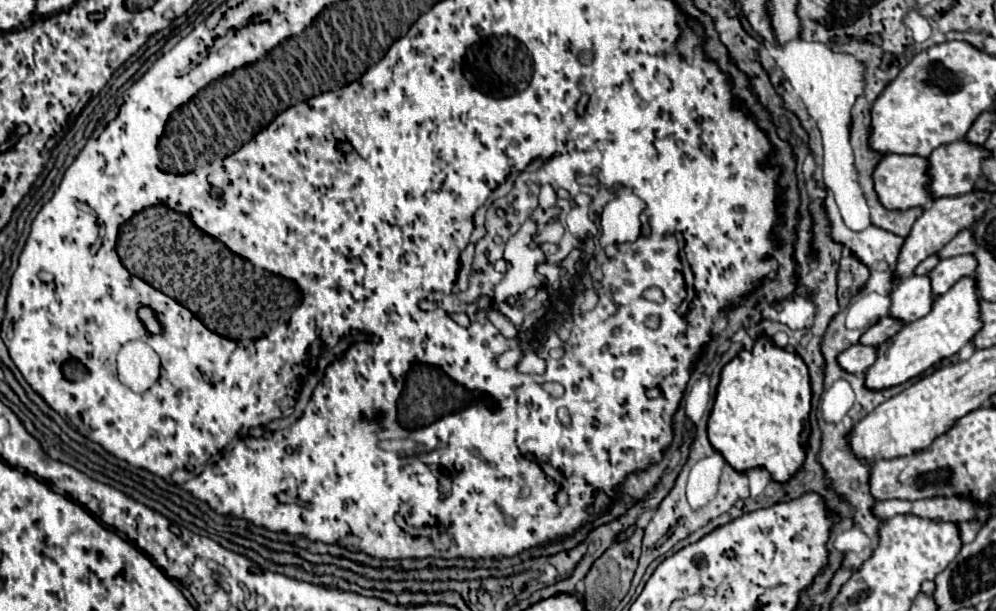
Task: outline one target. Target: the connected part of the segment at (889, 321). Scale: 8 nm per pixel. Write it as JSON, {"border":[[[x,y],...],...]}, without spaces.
{"border":[[[884,316],[880,318],[874,326],[868,328],[868,332],[860,338],[860,344],[868,344],[868,346],[878,346],[884,344],[886,340],[890,340],[892,336],[896,336],[906,324],[902,320],[896,320],[892,316]]]}

